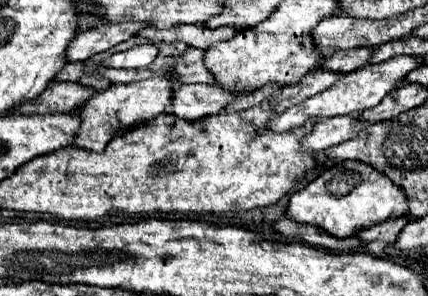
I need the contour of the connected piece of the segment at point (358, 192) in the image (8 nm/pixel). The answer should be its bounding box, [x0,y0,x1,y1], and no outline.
[286,161,408,239]

